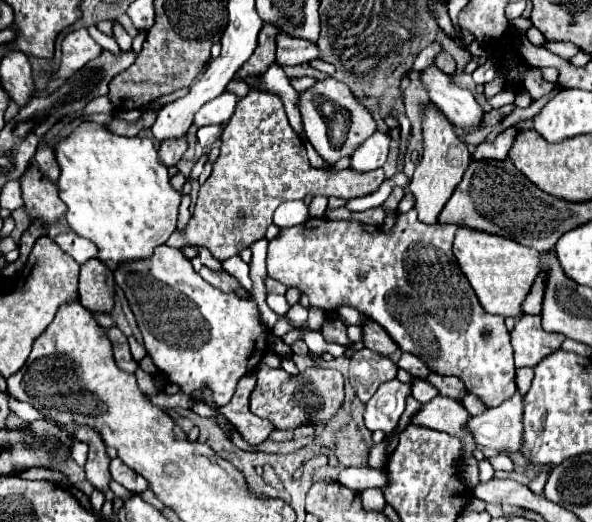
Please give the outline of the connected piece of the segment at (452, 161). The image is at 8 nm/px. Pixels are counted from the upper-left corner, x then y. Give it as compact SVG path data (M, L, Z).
M432 103L426 105L422 129L424 129L424 157L412 175L410 193L414 195L414 201L416 201L414 209L418 211L418 219L432 225L432 223L438 223L440 211L444 209L446 201L452 197L466 167L470 165L470 151L454 133L454 125Z

